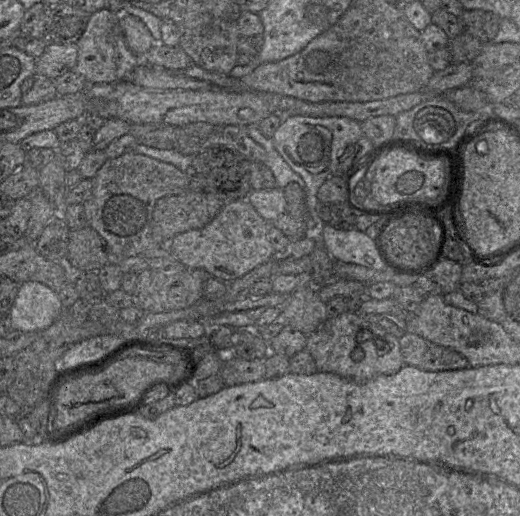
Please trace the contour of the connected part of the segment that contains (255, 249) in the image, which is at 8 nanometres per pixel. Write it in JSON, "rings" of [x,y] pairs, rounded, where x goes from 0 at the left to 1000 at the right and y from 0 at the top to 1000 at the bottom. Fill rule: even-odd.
{"rings":[[[475,386],[446,388],[435,391],[415,421],[392,442],[338,455],[325,467],[321,481],[358,519],[388,523],[404,537],[442,548],[523,502],[529,484],[515,459],[517,434]]]}

